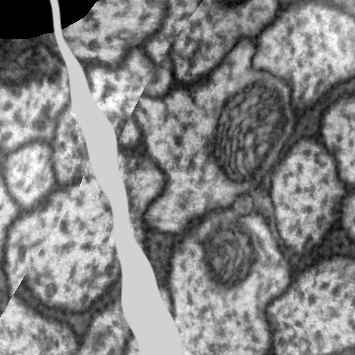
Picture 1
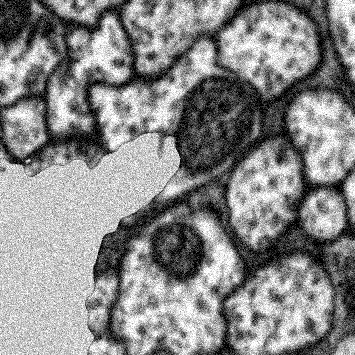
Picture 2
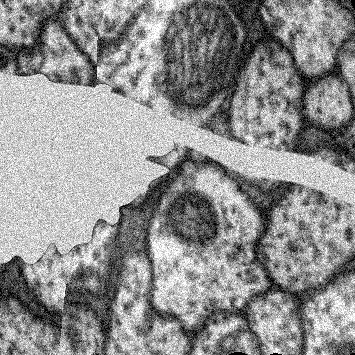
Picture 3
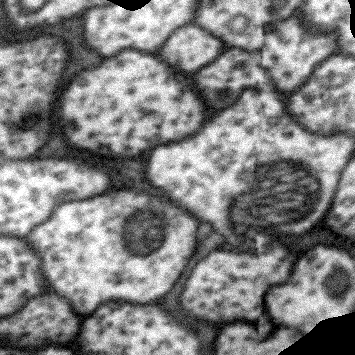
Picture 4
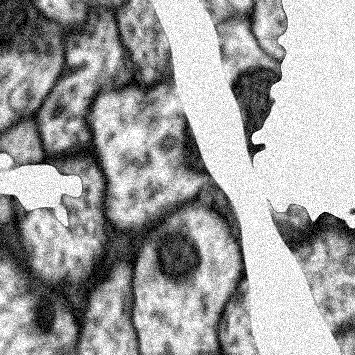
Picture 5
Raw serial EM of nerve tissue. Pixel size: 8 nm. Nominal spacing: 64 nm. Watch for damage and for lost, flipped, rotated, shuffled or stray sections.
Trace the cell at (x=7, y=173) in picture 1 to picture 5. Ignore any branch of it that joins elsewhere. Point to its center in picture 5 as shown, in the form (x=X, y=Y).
(x=20, y=147)

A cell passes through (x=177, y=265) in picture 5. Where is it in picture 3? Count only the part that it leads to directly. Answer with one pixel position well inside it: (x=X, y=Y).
(x=200, y=244)

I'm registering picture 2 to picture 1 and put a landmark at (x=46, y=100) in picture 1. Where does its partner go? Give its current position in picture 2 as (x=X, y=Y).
(x=38, y=61)

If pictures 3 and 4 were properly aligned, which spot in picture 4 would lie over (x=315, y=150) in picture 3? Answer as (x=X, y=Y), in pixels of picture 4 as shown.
(x=188, y=342)

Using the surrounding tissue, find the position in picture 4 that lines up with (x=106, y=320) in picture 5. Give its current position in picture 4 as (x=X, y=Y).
(x=51, y=178)

